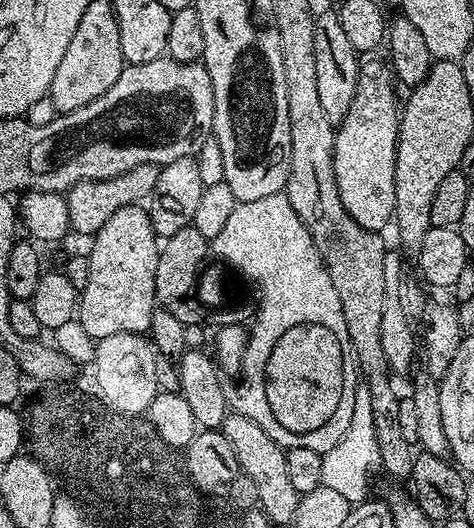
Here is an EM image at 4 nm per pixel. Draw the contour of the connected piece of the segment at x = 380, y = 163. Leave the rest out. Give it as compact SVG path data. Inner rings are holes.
M379 53L363 55L354 104L350 104L350 112L335 127L334 180L338 182L338 196L342 196L346 212L350 212L359 226L377 232L383 231L383 226L393 221L396 212L394 172L400 115L395 89L391 65Z

